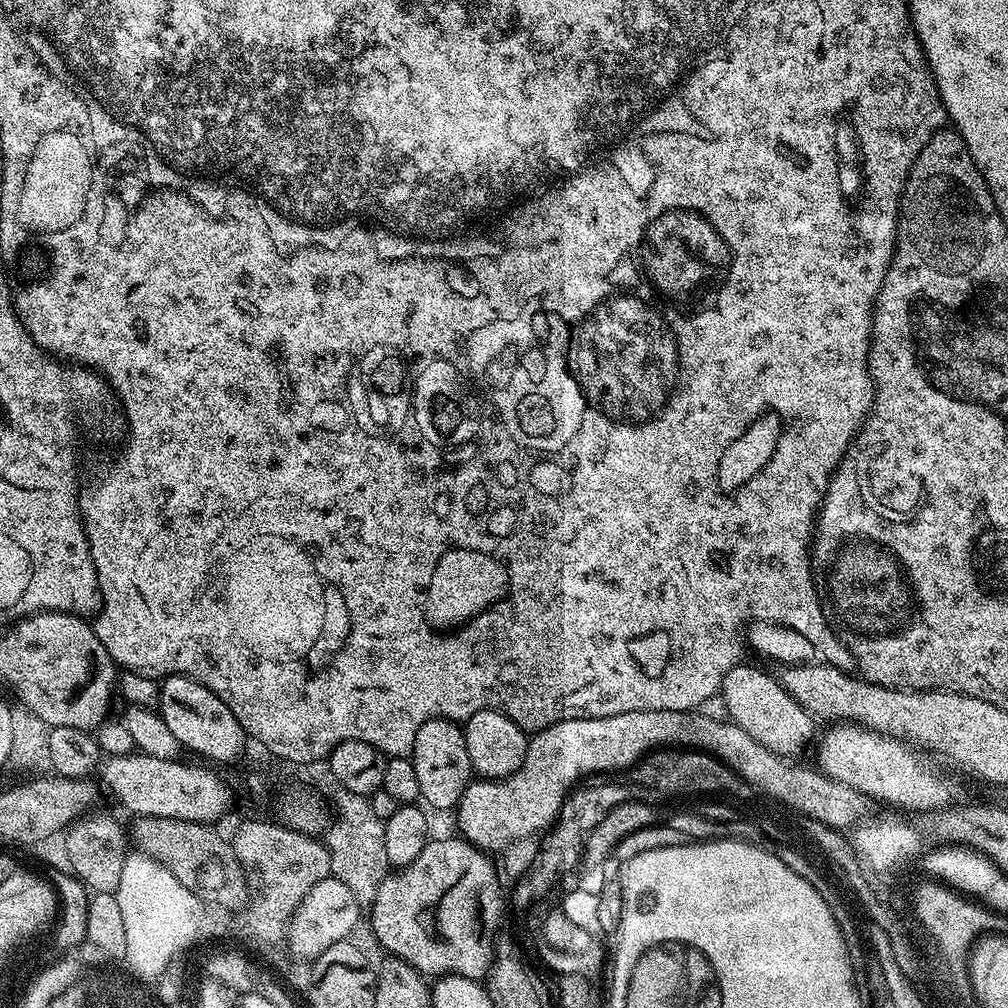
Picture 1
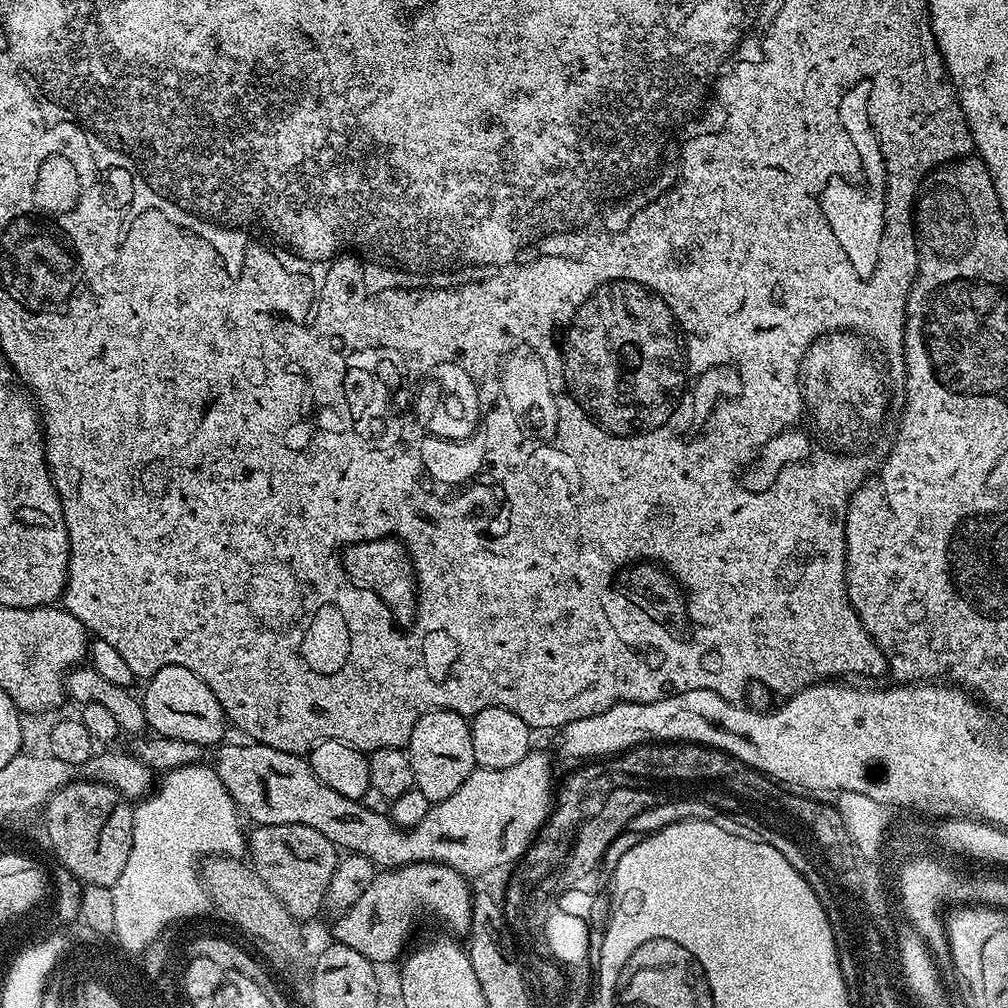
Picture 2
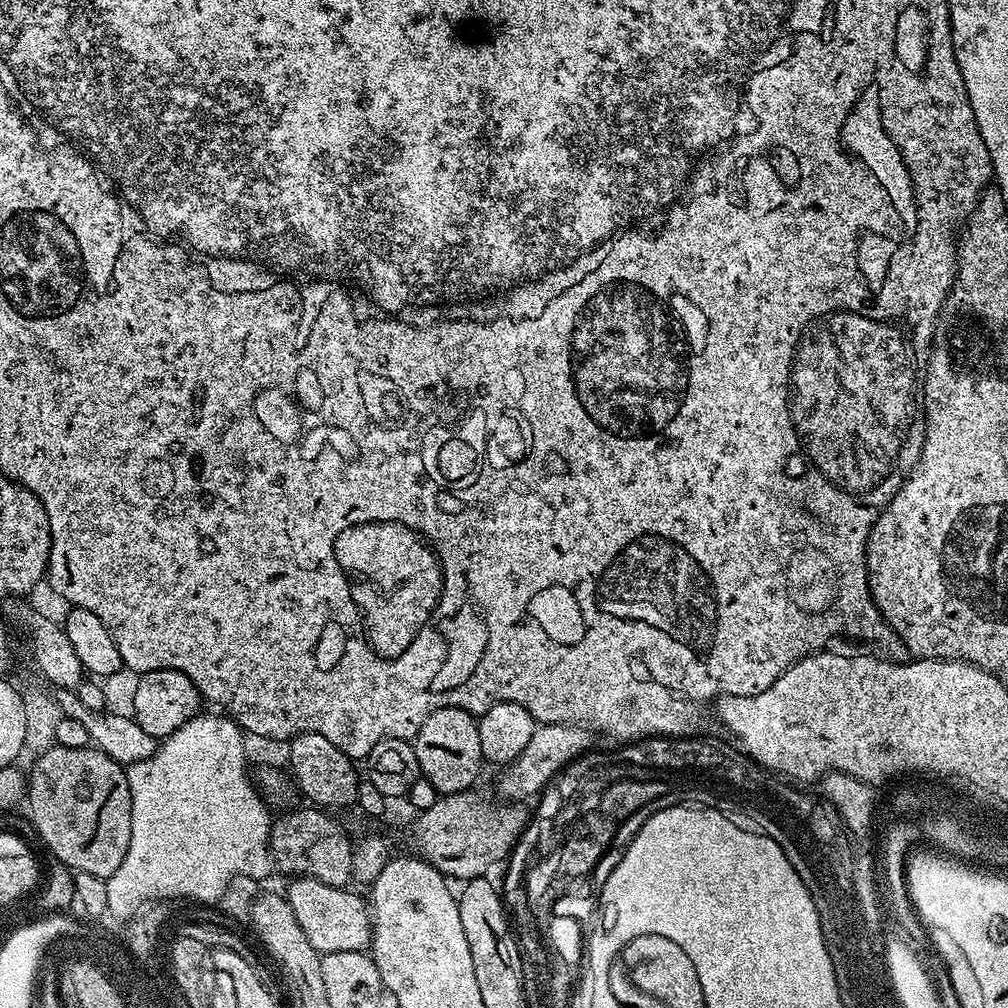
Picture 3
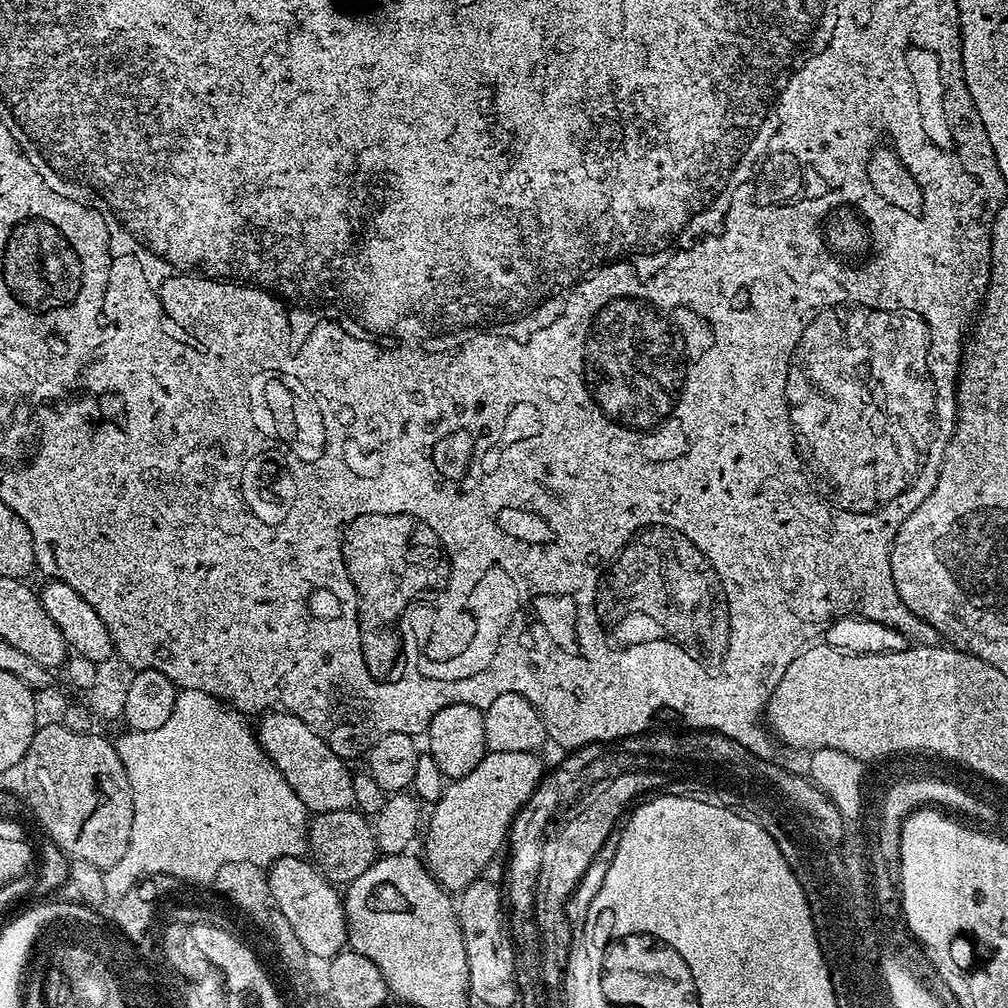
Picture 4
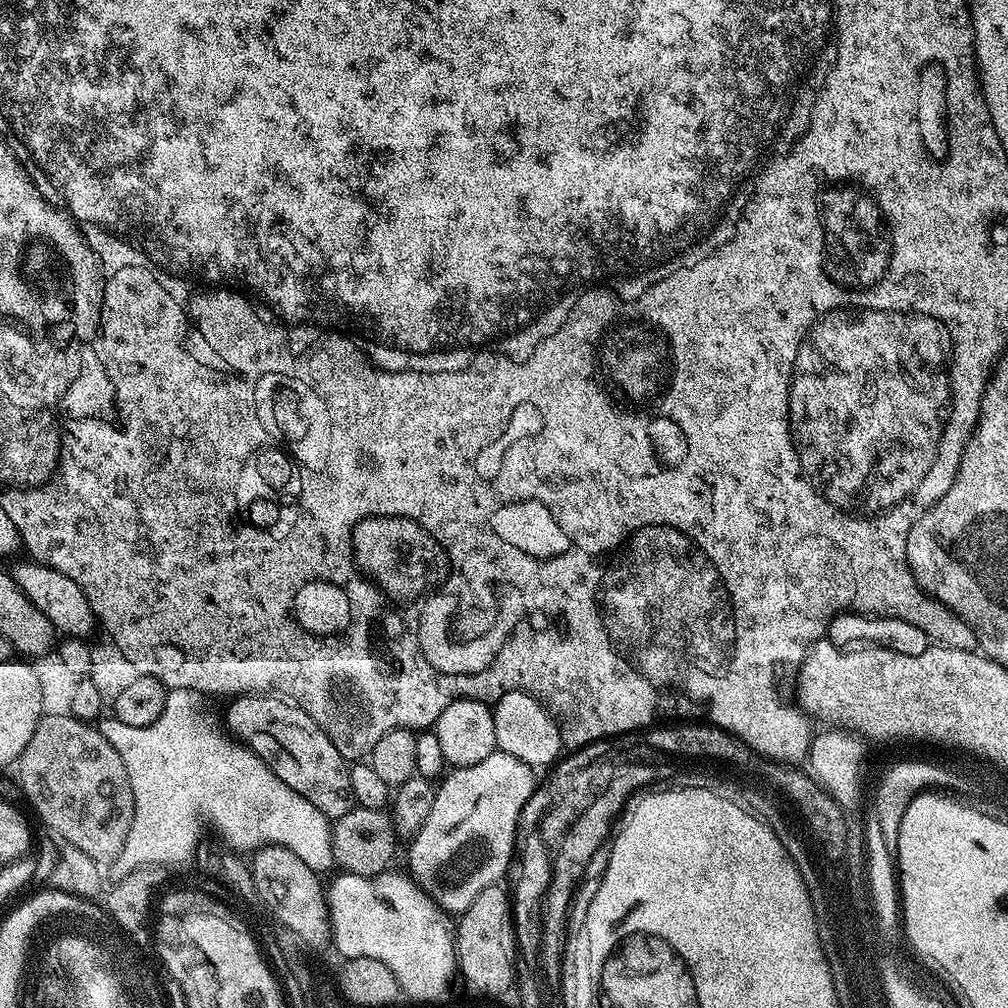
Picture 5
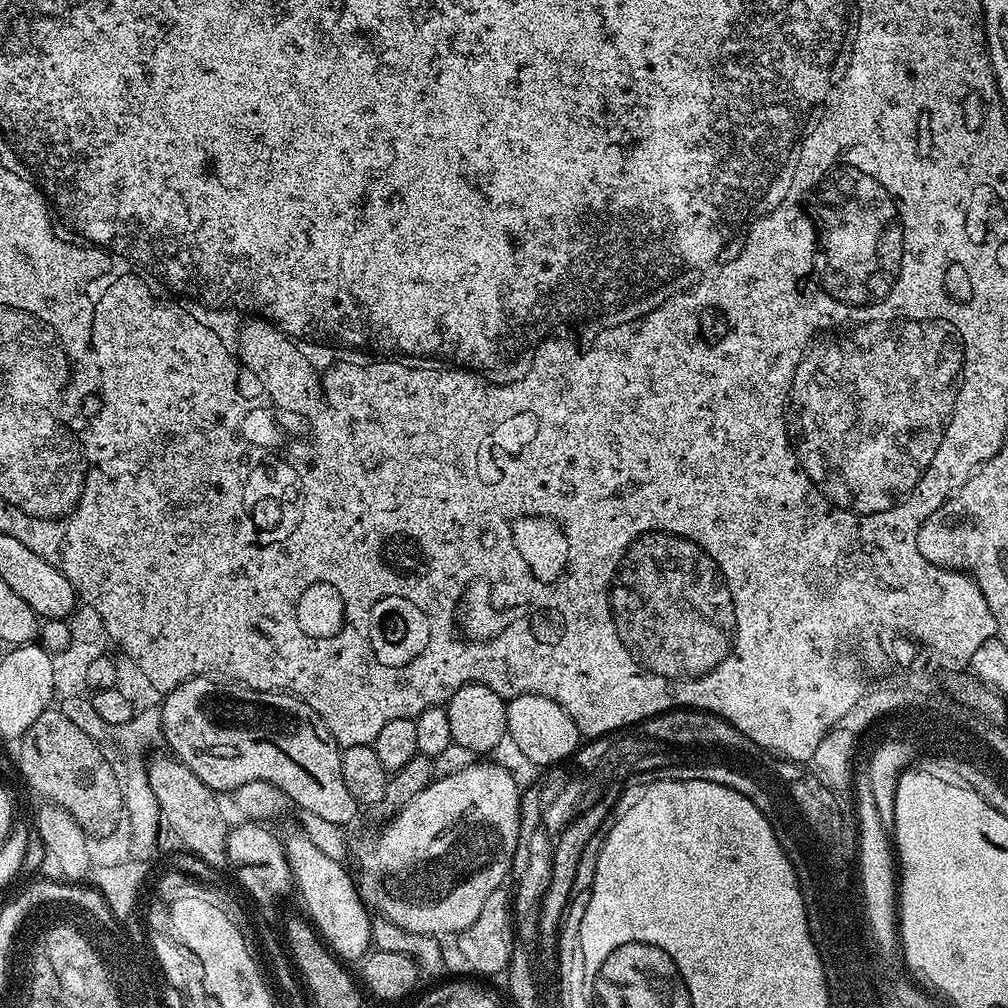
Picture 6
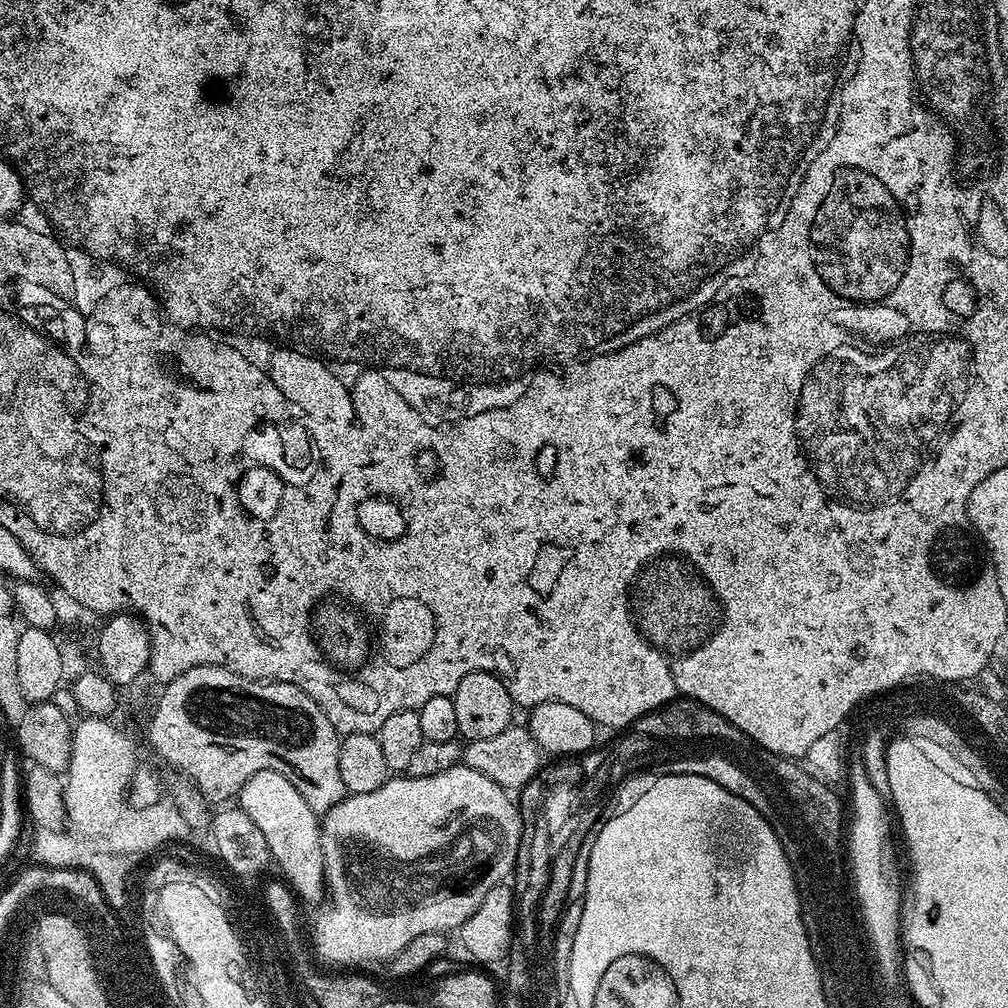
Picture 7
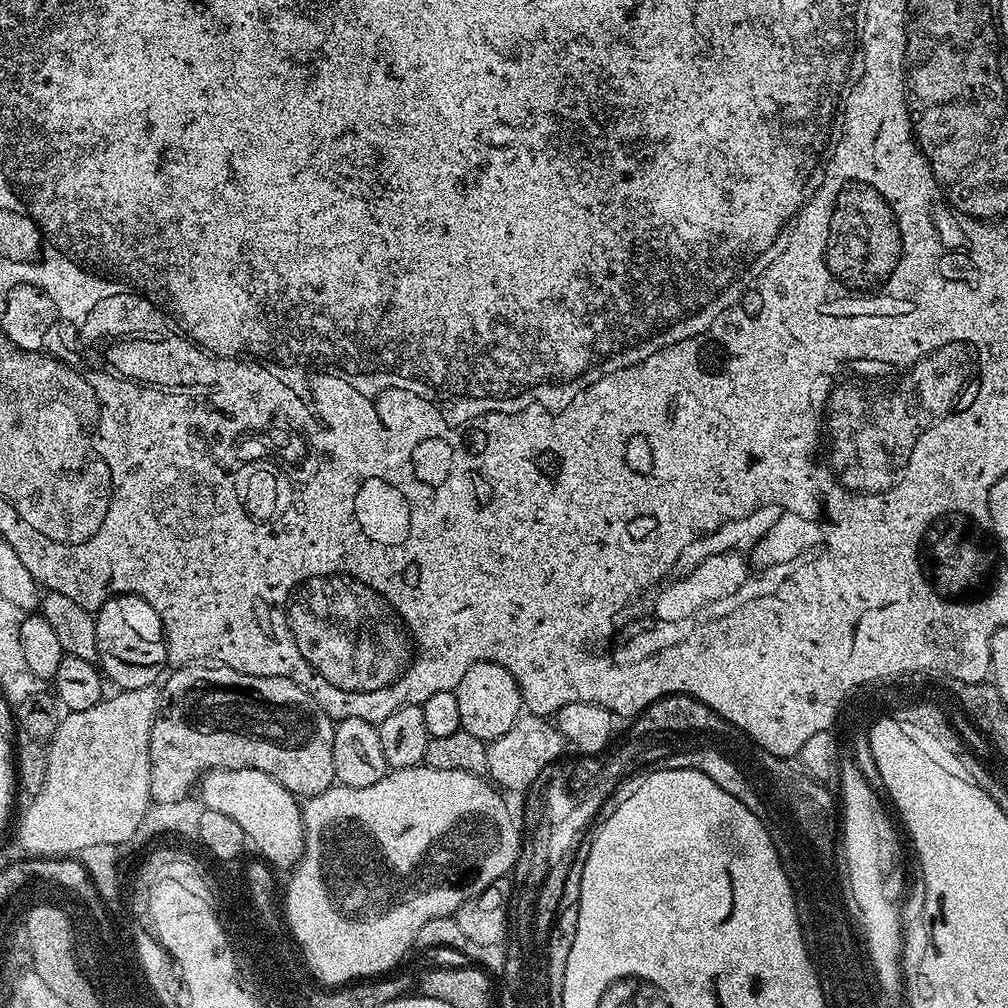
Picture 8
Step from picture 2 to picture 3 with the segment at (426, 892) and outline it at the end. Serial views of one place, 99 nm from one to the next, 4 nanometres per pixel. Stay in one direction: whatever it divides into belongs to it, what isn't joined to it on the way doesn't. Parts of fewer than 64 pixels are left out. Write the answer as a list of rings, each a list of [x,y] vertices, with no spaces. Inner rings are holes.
[[[298,876],[287,881],[286,899],[298,926],[309,940],[310,946],[322,954],[325,952],[363,952],[372,943],[372,921],[365,897],[355,896],[347,887],[331,888],[311,876]]]

